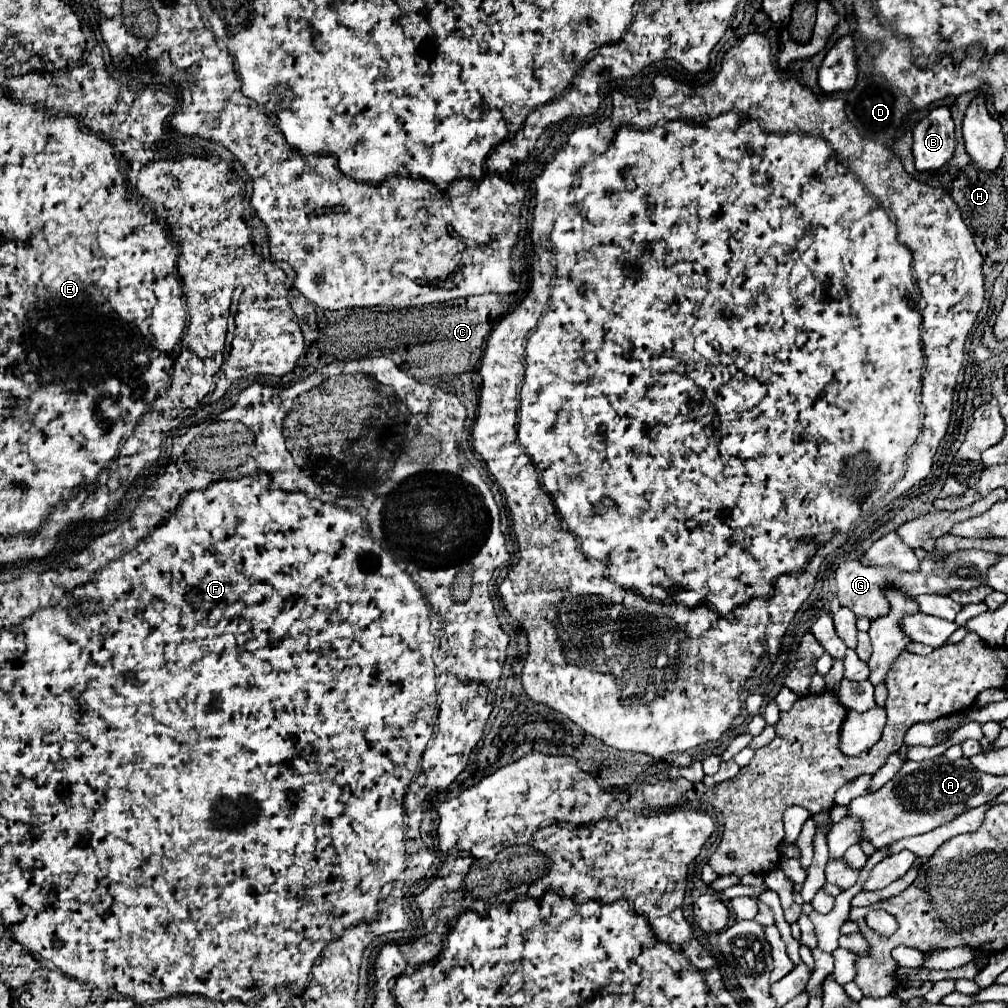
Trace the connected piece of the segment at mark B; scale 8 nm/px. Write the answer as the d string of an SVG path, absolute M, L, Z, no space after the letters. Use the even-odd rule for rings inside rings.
M935 107L913 131L917 171L941 169L955 153L955 127L947 107Z

